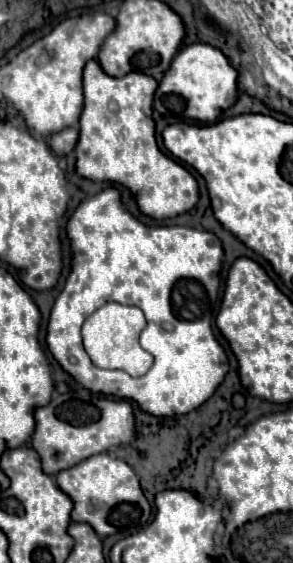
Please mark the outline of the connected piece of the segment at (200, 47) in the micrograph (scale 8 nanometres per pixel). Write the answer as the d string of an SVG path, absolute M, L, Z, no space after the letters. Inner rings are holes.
M192 43L174 57L170 69L164 73L154 93L154 109L160 115L184 115L188 119L212 123L224 109L234 105L236 77L236 69L220 49L206 43Z

